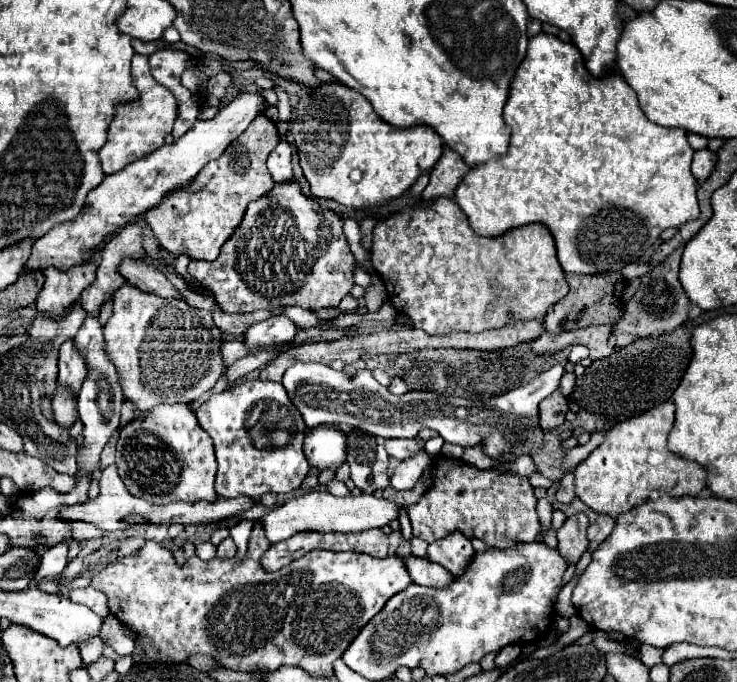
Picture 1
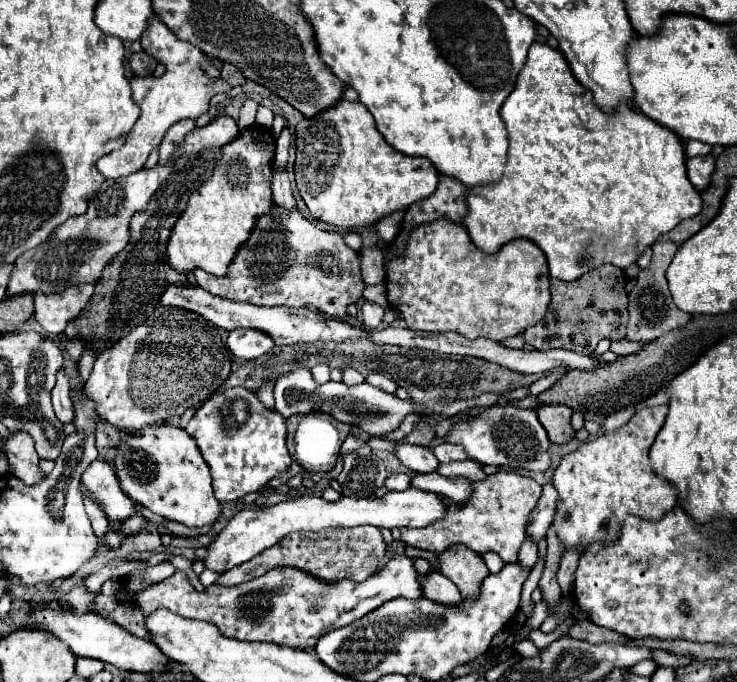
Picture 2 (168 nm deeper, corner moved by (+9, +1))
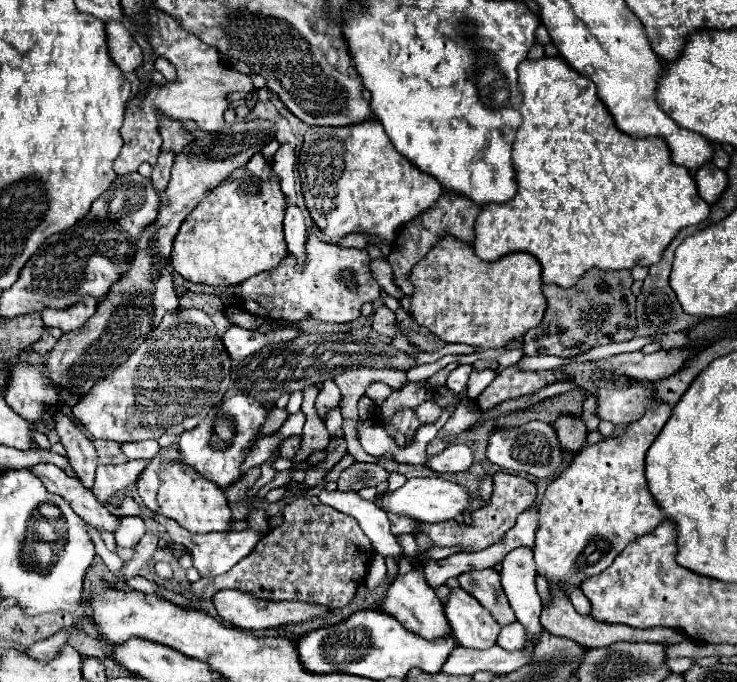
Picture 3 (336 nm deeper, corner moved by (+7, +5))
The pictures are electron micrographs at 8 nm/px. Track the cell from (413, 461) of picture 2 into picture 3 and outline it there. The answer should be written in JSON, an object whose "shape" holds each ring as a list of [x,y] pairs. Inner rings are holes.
{"shape":[[[464,444],[448,446],[442,454],[430,458],[428,466],[436,472],[466,472],[472,466],[472,450]]]}

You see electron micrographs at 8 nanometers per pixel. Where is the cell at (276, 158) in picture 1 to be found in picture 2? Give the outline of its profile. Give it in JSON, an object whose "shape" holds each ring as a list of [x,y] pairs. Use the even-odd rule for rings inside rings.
{"shape":[[[274,170],[274,176],[272,176],[272,200],[276,204],[284,206],[286,210],[296,208],[294,196],[290,192],[290,180],[288,180],[286,170]]]}

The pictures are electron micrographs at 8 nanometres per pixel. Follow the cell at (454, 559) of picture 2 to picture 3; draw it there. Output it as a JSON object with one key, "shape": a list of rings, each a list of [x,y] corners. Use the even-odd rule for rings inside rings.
{"shape":[[[494,568],[486,570],[472,570],[466,574],[460,574],[460,588],[466,590],[470,596],[474,596],[492,616],[498,620],[500,626],[506,626],[514,622],[514,612],[508,604],[502,604],[504,594],[500,586],[500,574]]]}

